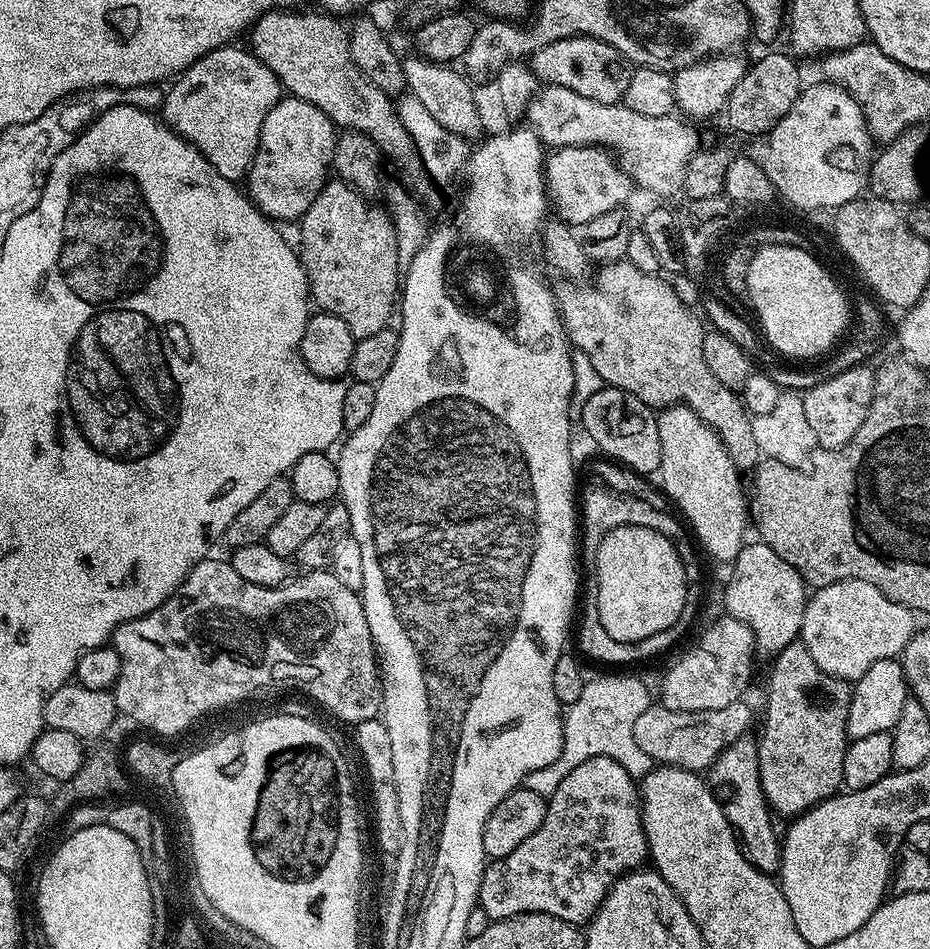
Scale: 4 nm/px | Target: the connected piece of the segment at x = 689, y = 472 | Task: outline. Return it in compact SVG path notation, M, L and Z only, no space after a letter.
M687 404L665 407L657 415L656 421L658 438L662 446L658 479L664 483L665 494L680 507L679 515L686 521L691 535L695 537L703 551L705 548L716 560L735 561L737 554L744 549L746 543L744 531L747 528L749 531L750 528L750 508L746 503L745 485L744 488L740 485L741 473L730 458L726 446L720 441L720 435L709 424L702 422L702 418L698 418L698 414L694 414L694 410Z

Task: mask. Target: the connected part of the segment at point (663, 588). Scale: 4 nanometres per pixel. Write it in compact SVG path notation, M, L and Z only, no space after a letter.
M622 524L610 528L604 533L600 543L595 545L596 552L596 600L594 607L598 610L598 618L602 629L618 642L638 642L652 634L664 631L682 614L686 600L689 576L682 566L682 558L678 558L678 550L658 530L650 530L646 526Z

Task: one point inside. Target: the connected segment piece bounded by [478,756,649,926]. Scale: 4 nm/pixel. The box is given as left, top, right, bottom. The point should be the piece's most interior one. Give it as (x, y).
(592, 834)

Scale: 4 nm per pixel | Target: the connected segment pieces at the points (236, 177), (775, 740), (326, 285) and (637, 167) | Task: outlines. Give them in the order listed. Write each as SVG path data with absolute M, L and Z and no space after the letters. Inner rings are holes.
M236 47L215 48L175 77L172 89L169 87L164 93L162 119L193 144L222 178L240 182L247 177L256 157L266 114L282 98L282 85L251 51Z
M799 642L775 653L773 660L764 733L758 736L760 788L777 817L795 818L841 791L844 752L850 743L846 714L852 690L849 681L826 674Z
M332 178L322 186L318 198L314 198L314 202L310 202L310 210L306 210L306 214L298 221L298 228L300 228L298 255L308 275L308 291L311 299L319 311L328 312L331 316L342 318L342 322L346 322L350 326L350 334L355 340L370 338L370 334L378 334L378 330L389 327L390 321L388 321L388 319L390 319L391 316L393 319L394 309L398 304L398 289L402 284L402 265L398 258L398 238L394 238L393 218L387 207L379 208L376 204L368 204L372 204L370 203L369 197L361 196L360 193L350 187L349 184L343 184L338 178Z
M549 84L537 91L528 103L526 120L540 137L540 143L549 149L595 146L611 150L633 185L656 196L681 191L684 168L702 148L700 136L692 125L695 123L679 115L650 118L638 114L638 110L630 110L622 102L598 102L557 84Z

